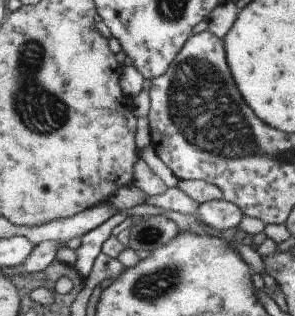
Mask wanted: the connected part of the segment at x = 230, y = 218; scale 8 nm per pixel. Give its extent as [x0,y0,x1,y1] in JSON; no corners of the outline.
[198,199,244,231]

